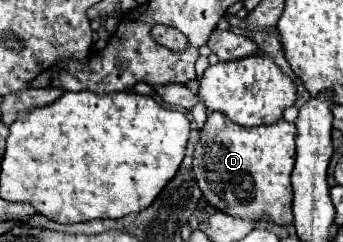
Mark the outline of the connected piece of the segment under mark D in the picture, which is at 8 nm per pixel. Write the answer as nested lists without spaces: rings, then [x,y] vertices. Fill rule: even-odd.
[[[211,113],[199,133],[193,155],[193,173],[205,201],[227,215],[259,221],[267,217],[277,225],[291,225],[291,171],[295,165],[297,127],[281,119],[275,125],[239,127],[225,115]]]

